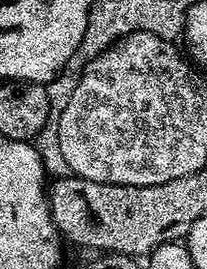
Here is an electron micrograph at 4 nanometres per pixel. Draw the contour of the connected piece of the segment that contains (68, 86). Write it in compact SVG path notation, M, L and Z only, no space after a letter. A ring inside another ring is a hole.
M87 20L87 29L83 32L83 38L79 42L79 48L75 50L75 54L67 60L67 64L61 69L60 73L46 83L45 91L48 98L48 116L47 123L40 129L40 132L34 138L34 146L40 154L41 163L44 164L46 173L54 179L68 178L72 175L71 168L65 162L63 153L61 153L61 145L59 143L59 122L61 114L65 111L73 91L75 90L79 77L90 61L95 59L102 51L112 46L114 42L135 32L133 22L97 22L97 20Z

